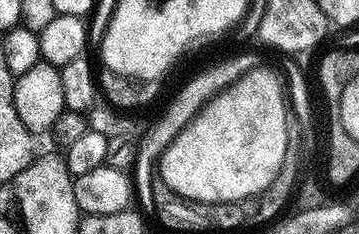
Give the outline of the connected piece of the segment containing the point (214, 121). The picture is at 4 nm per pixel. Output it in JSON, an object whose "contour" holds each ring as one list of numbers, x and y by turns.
{"contour":[[257,66,207,101,198,115,167,146,160,159,161,183,184,200,200,202,221,202,230,200,230,196,259,195,262,184,274,176,274,168,278,168,278,160,282,160,282,144,286,144,288,127,288,122,282,119,282,112,287,108,288,100,284,92,282,96,282,84,277,74,270,68]]}

